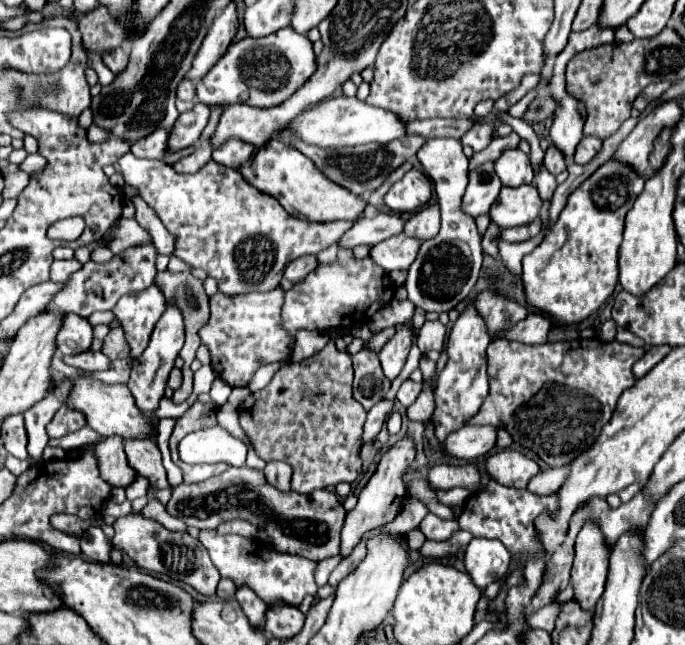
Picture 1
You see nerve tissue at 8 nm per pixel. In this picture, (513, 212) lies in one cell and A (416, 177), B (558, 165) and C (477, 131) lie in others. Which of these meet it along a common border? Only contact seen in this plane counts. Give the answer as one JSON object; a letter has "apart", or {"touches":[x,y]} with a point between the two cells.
{"A":"apart","B":"apart","C":"apart"}

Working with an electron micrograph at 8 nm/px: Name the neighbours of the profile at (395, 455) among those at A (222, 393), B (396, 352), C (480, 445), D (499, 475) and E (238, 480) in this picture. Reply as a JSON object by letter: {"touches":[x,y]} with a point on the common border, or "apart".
{"A":"apart","B":"apart","C":"apart","D":"apart","E":{"touches":[340,532]}}

